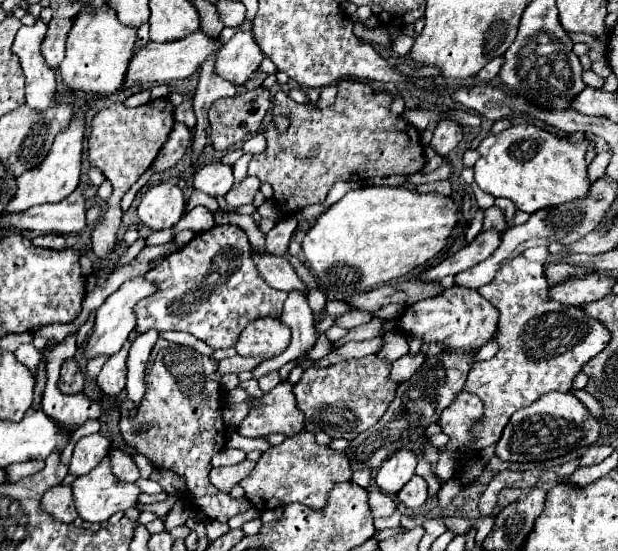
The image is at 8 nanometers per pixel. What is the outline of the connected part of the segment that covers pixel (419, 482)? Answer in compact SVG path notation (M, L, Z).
M413 475L411 477L411 481L407 481L407 485L401 489L401 493L397 495L399 497L399 501L401 503L405 503L407 507L421 507L423 503L425 503L425 499L427 499L427 483L425 483L425 479L423 477L419 477L419 475Z

